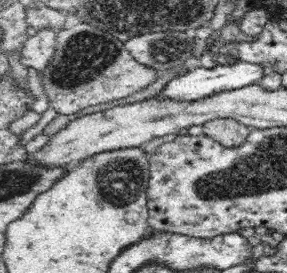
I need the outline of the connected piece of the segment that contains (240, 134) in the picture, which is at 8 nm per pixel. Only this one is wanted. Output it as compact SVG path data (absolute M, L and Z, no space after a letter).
M218 118L202 124L203 134L216 140L224 147L238 147L245 142L253 130L230 118Z

